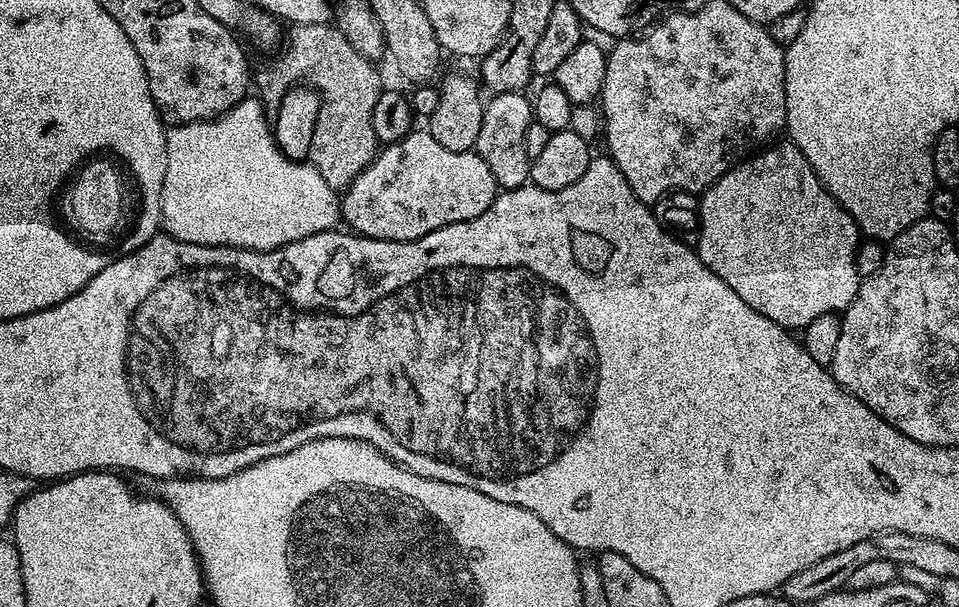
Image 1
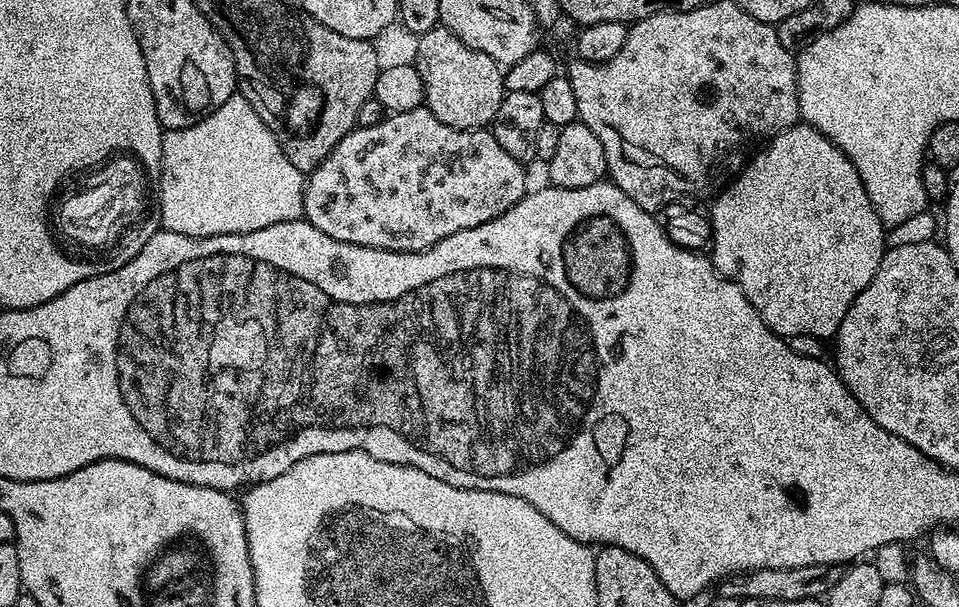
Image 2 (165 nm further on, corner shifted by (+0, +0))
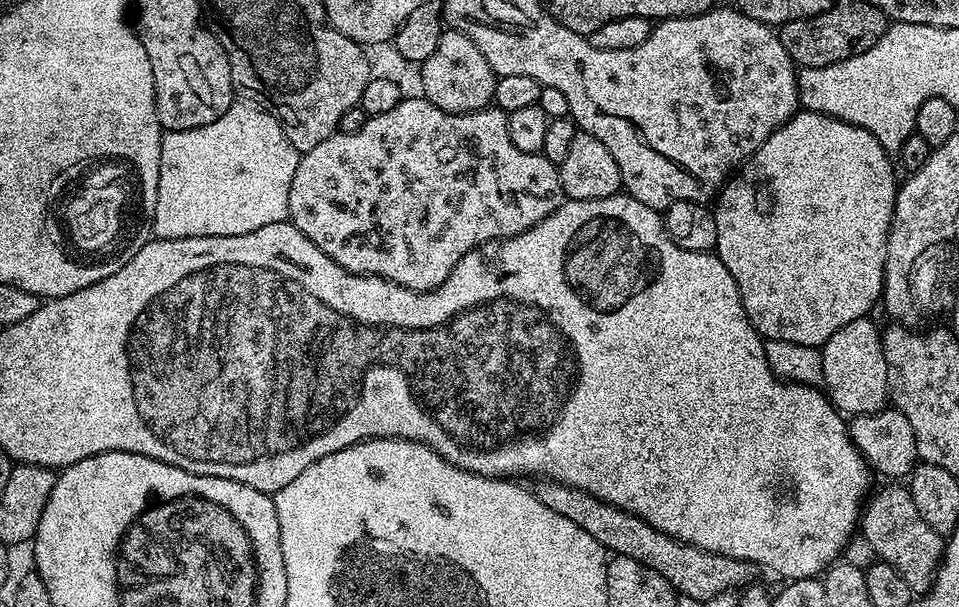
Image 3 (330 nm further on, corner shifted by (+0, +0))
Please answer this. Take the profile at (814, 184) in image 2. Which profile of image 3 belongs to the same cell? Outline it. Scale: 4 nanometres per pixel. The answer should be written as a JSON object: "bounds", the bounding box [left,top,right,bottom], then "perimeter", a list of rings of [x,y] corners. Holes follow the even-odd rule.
{"bounds":[714,110,898,348],"perimeter":[[[800,110],[797,111],[795,116],[791,116],[781,128],[776,128],[774,130],[774,134],[770,134],[770,138],[766,138],[766,142],[762,142],[762,146],[757,150],[757,152],[755,152],[753,156],[748,157],[739,171],[737,171],[735,175],[725,183],[724,187],[720,189],[718,199],[714,204],[714,215],[716,218],[716,225],[718,226],[718,238],[716,239],[714,255],[716,255],[722,262],[722,266],[726,266],[726,270],[730,270],[730,274],[734,278],[734,282],[740,291],[742,306],[746,310],[748,321],[756,327],[756,333],[759,334],[761,338],[764,340],[781,340],[782,342],[798,342],[798,346],[802,346],[803,348],[820,348],[836,330],[841,329],[842,326],[848,322],[853,322],[854,319],[862,318],[864,316],[867,317],[869,313],[872,312],[870,310],[875,306],[875,304],[877,307],[878,301],[881,299],[884,290],[886,242],[888,241],[888,231],[892,225],[892,211],[896,205],[896,189],[898,187],[898,179],[896,180],[895,174],[892,173],[892,164],[888,160],[891,160],[890,154],[880,145],[878,138],[874,138],[874,134],[870,134],[870,130],[866,130],[862,126],[854,126],[850,122],[842,122],[833,116]]]}

